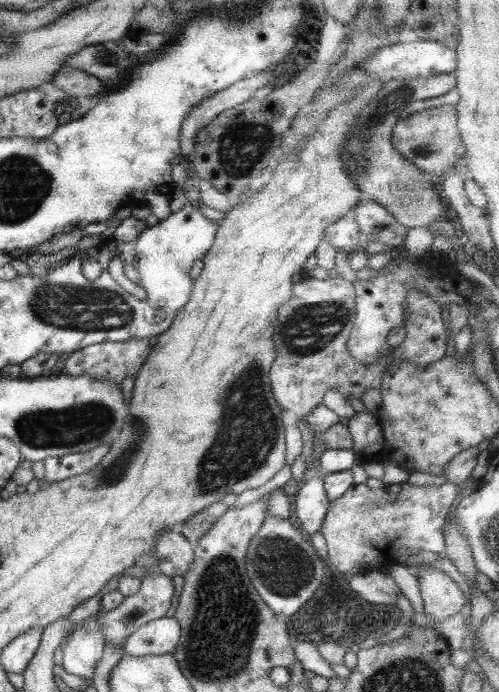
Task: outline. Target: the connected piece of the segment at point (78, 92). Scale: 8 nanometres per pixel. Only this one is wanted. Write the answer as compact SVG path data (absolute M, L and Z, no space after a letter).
M61 66L52 75L51 82L53 87L63 91L66 96L74 98L79 96L93 98L102 88L99 79L95 79L83 70L67 66Z

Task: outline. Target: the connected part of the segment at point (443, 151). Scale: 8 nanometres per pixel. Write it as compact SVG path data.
M451 104L415 112L398 121L391 130L393 147L405 160L411 162L428 177L438 179L456 166L456 160L464 152L456 130L455 108Z

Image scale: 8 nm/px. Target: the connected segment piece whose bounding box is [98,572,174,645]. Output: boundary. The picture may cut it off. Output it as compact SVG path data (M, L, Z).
M155 572L147 574L140 579L140 588L135 594L123 597L120 604L109 610L101 612L98 616L98 627L101 630L101 636L105 640L105 644L119 644L135 630L135 628L146 624L147 622L164 617L166 611L171 606L171 596L173 596L174 584L171 579Z

